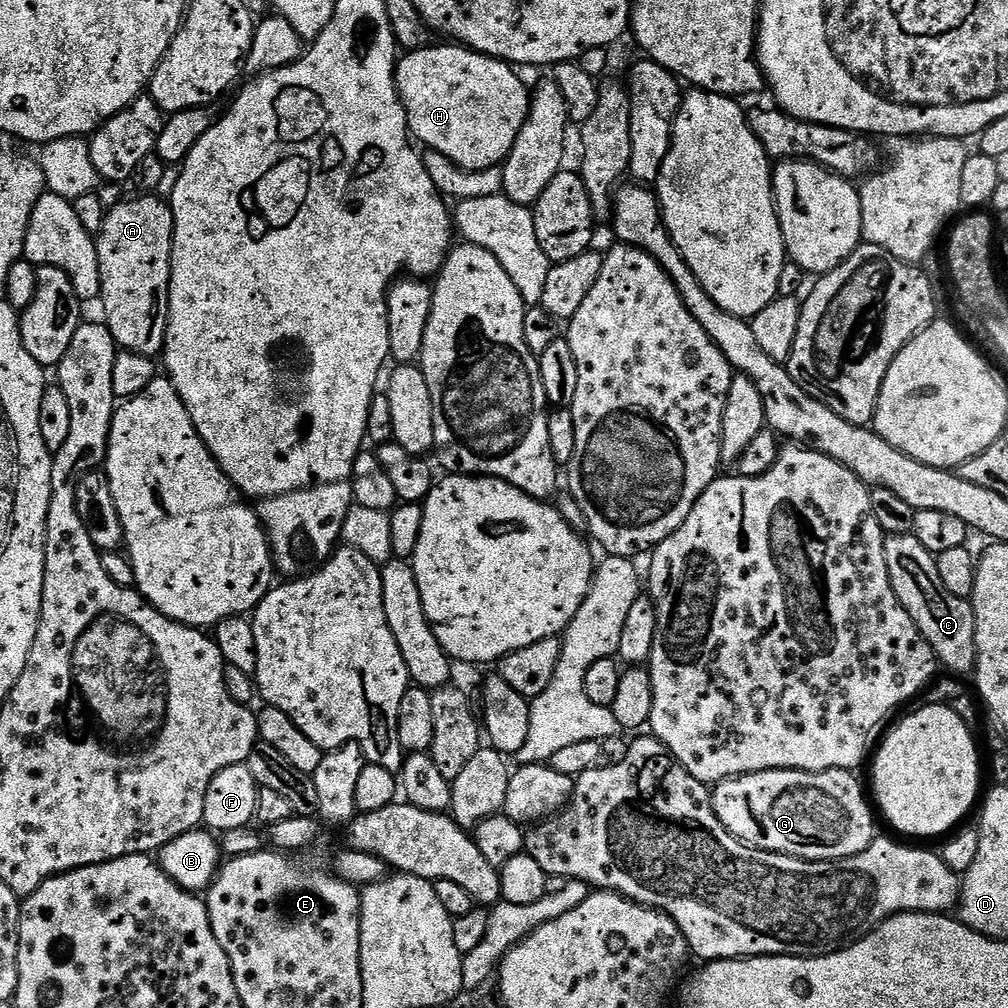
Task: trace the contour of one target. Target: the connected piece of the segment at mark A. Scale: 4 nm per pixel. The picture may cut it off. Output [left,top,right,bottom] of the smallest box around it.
[95,194,176,358]

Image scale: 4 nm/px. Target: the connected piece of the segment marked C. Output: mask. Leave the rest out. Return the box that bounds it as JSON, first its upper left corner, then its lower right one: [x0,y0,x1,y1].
[884,534,978,676]

